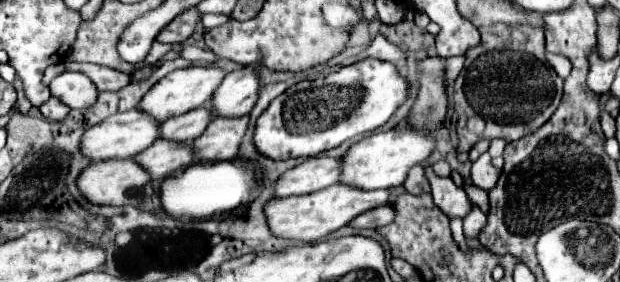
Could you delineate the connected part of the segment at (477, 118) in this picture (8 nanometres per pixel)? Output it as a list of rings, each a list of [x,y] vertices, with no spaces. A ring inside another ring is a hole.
[[[504,24],[480,28],[482,40],[478,46],[466,52],[466,64],[454,84],[454,110],[456,110],[456,132],[458,132],[458,152],[468,152],[480,140],[504,138],[506,142],[520,140],[532,130],[538,130],[556,112],[562,100],[562,78],[552,70],[546,60],[544,32],[528,30],[528,26],[510,30]]]

